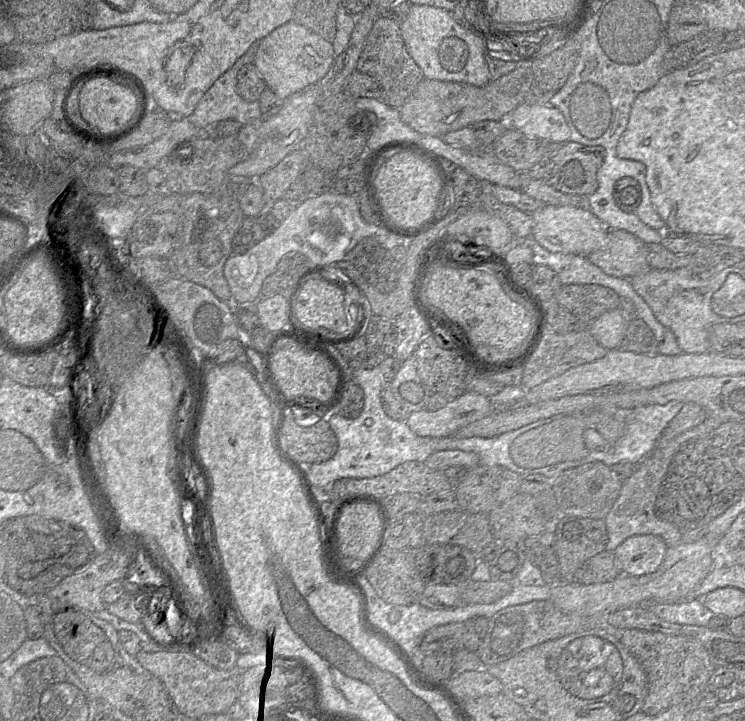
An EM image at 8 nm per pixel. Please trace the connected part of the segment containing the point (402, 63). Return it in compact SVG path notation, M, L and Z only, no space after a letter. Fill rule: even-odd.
M379 16L366 39L356 71L375 78L385 91L385 103L399 109L424 79L419 66L406 50L400 25L385 16Z

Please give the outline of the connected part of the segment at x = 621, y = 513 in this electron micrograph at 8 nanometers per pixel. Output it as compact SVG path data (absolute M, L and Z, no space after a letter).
M708 417L699 425L679 434L666 444L657 445L638 464L637 470L623 482L617 500L604 519L608 533L607 551L614 551L629 537L642 534L660 536L668 546L674 546L681 542L681 531L670 522L660 519L655 512L658 490L677 451L690 441L707 438L720 425L719 420Z

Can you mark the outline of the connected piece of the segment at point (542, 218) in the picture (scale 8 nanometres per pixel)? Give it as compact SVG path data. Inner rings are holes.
M543 205L532 218L531 238L553 253L588 256L604 246L610 230L587 207Z

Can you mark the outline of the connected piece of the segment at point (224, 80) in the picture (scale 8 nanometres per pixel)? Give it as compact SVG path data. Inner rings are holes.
M255 42L201 97L195 110L187 118L199 130L227 119L242 123L260 121L262 113L259 102L245 101L237 91L238 72L244 65L253 63L259 43Z

